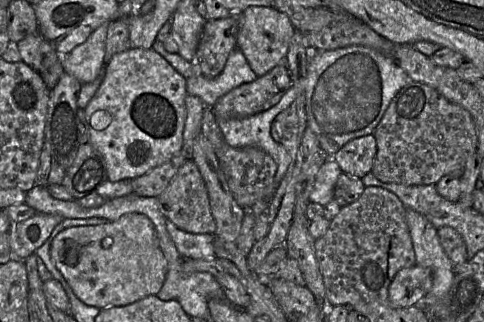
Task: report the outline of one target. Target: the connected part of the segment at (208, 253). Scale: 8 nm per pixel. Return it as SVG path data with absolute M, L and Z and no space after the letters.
M167 219L167 231L182 257L194 259L213 260L216 258L214 251L215 234L188 233Z

